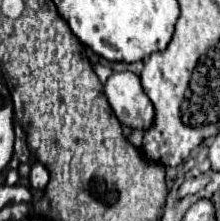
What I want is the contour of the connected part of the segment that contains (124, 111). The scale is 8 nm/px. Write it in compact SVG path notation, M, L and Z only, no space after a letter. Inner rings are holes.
M132 71L112 73L104 83L104 95L124 125L132 129L148 129L152 125L154 107L142 91L140 77Z

